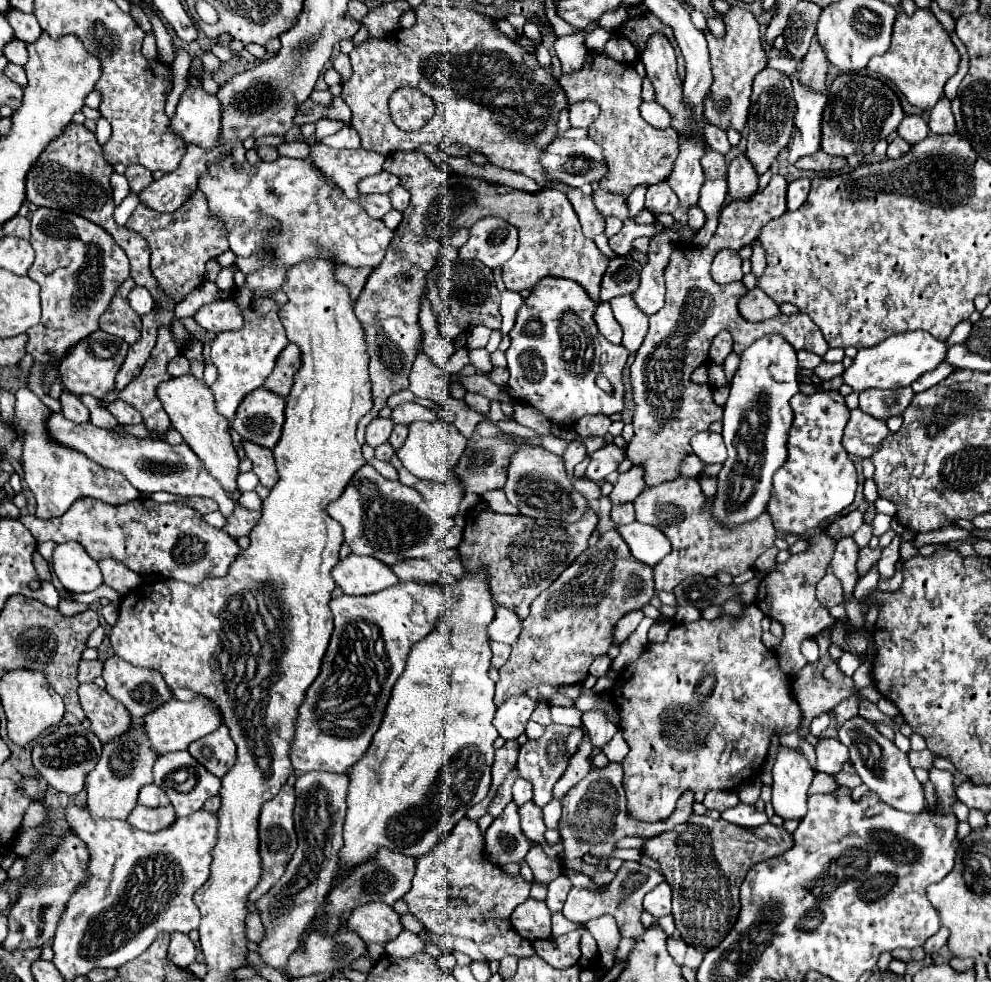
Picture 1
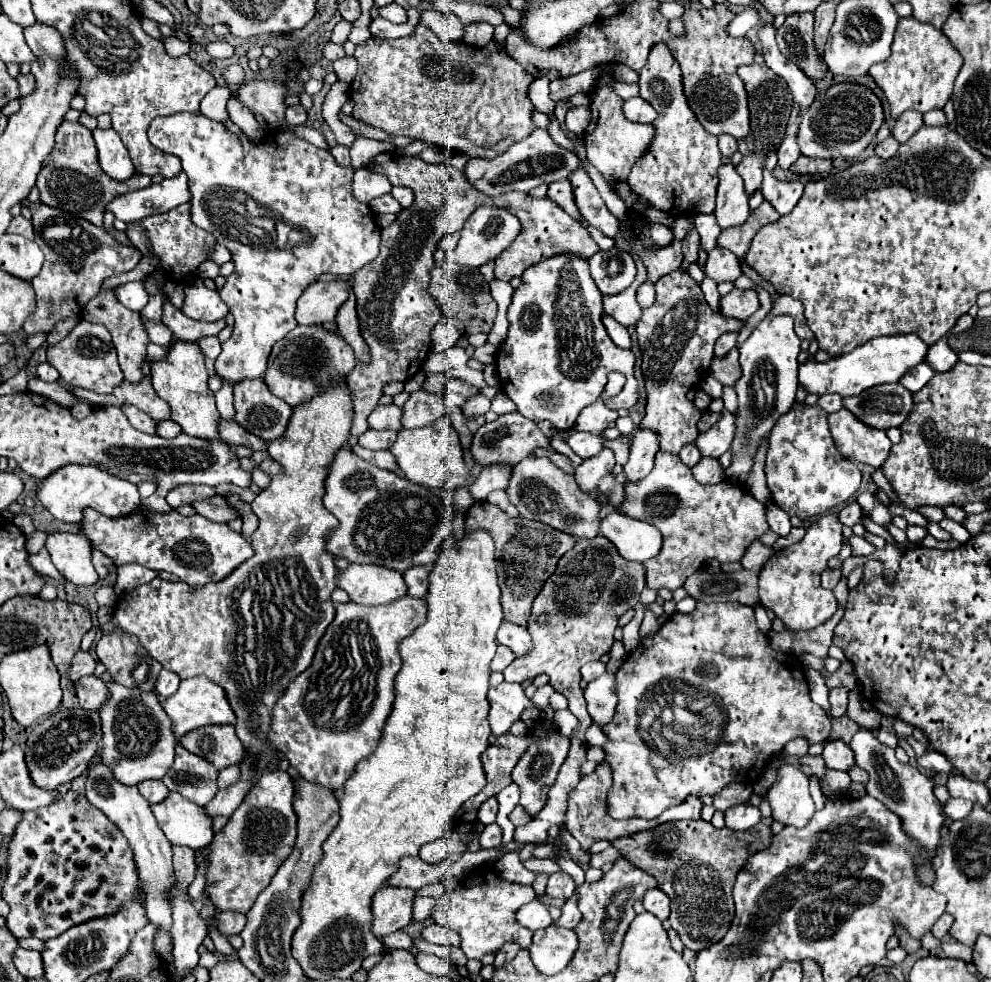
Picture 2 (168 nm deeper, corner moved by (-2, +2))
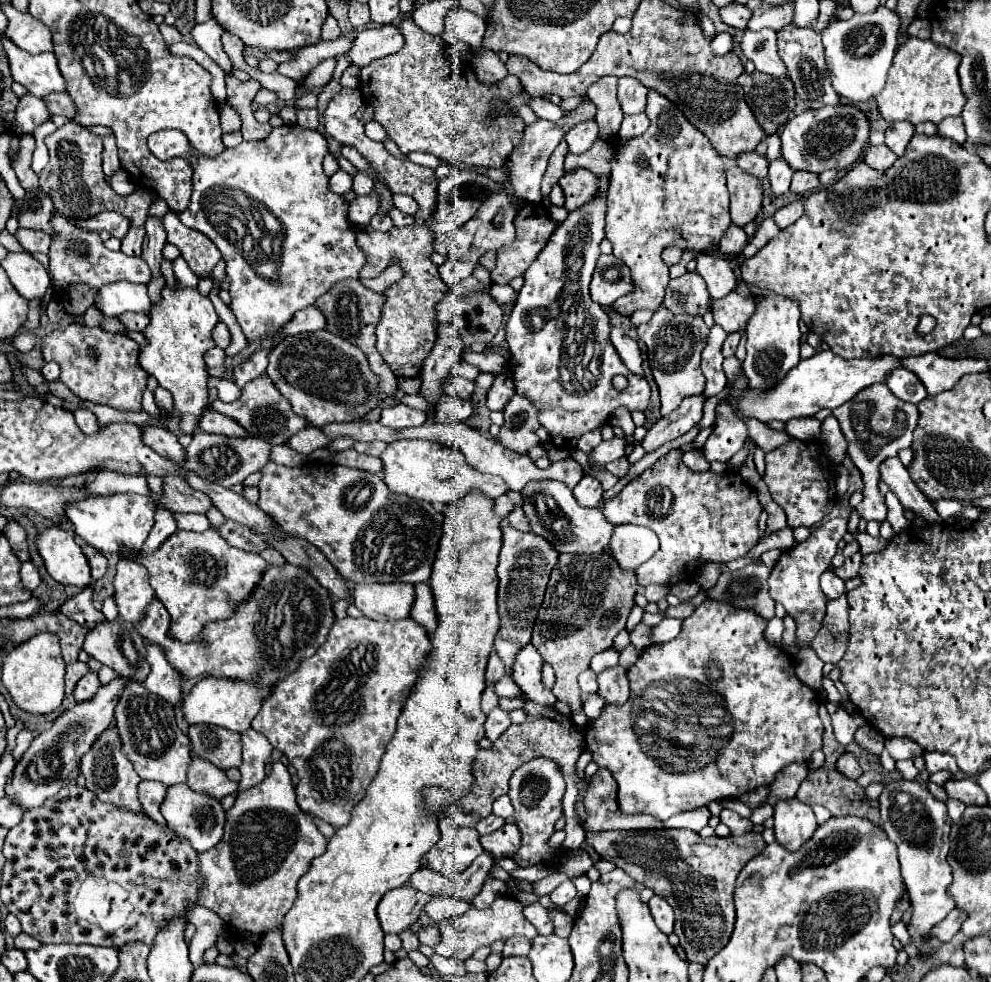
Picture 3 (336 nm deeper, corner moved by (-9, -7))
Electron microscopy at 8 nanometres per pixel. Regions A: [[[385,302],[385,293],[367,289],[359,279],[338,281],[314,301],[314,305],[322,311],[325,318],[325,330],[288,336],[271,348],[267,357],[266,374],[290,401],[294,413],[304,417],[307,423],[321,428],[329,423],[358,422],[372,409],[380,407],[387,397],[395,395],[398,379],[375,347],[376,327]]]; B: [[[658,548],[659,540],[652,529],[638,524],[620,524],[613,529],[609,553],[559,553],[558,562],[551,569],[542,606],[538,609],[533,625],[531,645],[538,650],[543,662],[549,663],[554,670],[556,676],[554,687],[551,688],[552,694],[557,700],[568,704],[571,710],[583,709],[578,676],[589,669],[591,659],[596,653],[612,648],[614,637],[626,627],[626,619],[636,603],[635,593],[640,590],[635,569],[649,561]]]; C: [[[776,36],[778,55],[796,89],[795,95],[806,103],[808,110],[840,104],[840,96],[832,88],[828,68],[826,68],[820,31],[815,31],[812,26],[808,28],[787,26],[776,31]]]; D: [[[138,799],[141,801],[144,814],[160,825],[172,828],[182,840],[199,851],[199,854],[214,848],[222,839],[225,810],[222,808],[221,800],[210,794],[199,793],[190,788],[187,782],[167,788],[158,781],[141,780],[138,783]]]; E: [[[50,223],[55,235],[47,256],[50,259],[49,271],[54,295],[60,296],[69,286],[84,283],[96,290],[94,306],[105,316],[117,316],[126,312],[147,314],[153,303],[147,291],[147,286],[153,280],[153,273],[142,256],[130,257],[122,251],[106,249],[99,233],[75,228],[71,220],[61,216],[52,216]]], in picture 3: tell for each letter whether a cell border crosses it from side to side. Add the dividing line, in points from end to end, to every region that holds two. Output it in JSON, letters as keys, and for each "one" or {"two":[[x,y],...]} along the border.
{"A":{"two":[[324,330],[349,340],[361,350],[369,368],[379,380],[378,389],[383,399]]},"B":{"two":[[608,553],[622,568],[634,571]]},"C":"one","D":{"two":[[166,787],[159,806],[159,812],[167,825]]},"E":{"two":[[146,286],[143,283],[122,279],[111,281],[96,290]]}}

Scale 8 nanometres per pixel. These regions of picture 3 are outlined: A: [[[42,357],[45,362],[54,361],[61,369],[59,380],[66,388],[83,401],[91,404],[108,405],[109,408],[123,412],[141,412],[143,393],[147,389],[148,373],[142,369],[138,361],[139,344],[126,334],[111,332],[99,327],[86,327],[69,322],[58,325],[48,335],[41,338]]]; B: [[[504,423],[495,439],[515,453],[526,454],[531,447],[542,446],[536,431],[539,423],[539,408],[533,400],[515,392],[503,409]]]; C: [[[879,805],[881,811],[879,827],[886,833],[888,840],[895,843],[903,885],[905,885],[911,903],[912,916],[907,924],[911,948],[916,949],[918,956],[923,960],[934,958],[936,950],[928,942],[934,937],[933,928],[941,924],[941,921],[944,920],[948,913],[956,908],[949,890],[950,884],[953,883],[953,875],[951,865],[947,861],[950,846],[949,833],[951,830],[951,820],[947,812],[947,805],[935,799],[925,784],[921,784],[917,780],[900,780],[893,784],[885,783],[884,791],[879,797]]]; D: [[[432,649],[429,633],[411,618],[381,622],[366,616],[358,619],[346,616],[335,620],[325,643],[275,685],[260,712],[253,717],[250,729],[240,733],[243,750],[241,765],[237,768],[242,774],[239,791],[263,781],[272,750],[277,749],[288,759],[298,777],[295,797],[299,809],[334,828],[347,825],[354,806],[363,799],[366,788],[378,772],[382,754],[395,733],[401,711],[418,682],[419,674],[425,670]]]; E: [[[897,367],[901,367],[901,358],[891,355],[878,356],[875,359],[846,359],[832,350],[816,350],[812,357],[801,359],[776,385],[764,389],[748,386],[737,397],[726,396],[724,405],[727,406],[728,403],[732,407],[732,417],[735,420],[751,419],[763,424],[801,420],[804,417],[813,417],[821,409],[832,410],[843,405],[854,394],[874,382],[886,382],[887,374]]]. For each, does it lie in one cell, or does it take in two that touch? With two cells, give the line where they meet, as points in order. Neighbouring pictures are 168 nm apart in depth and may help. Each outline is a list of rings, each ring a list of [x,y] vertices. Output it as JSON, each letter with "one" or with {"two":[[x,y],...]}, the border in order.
{"A":"one","B":"one","C":"one","D":{"two":[[250,726],[261,732],[273,748]]},"E":"one"}

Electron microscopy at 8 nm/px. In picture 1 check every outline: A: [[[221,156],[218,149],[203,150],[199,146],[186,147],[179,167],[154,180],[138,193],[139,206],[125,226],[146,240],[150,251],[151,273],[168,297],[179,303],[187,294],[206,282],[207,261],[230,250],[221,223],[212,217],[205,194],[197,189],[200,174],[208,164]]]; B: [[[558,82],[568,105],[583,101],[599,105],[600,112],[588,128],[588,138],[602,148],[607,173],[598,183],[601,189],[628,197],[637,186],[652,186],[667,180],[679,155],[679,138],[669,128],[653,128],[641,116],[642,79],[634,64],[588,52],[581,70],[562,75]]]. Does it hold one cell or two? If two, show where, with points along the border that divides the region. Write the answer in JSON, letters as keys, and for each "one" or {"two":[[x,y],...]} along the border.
{"A":{"two":[[197,190],[177,209],[169,212],[160,212],[139,203]]},"B":"one"}

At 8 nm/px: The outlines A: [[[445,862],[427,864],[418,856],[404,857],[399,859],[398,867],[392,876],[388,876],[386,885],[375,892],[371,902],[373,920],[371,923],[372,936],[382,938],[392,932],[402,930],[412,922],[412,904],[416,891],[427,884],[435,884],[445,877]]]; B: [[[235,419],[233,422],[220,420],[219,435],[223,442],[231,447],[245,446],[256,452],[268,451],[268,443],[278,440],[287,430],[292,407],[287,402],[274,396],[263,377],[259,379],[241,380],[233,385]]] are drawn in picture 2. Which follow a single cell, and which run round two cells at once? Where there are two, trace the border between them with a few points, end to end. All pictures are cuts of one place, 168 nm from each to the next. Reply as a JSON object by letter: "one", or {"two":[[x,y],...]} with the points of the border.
{"A":{"two":[[385,885],[408,887],[415,891]]},"B":{"two":[[233,421],[236,421],[251,433],[268,442]]}}

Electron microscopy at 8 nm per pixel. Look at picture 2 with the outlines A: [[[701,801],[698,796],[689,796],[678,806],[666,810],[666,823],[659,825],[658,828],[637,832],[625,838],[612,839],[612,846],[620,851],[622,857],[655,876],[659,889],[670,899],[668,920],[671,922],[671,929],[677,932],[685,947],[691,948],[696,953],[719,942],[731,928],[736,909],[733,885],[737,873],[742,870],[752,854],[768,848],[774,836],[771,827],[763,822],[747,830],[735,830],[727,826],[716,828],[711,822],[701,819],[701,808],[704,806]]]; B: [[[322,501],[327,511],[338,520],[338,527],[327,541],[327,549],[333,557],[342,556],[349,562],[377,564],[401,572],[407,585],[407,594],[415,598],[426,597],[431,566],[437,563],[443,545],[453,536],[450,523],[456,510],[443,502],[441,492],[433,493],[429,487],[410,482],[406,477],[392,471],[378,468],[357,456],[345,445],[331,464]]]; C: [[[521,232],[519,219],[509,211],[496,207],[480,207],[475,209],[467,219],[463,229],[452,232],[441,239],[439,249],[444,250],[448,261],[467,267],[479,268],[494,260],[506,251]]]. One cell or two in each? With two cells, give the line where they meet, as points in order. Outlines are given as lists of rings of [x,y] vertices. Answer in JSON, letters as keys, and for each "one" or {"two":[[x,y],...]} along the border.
{"A":{"two":[[700,819],[678,819],[666,822]]},"B":{"two":[[430,567],[421,564],[410,565],[402,573]]},"C":{"two":[[460,231],[460,237],[456,245],[446,253]]}}

